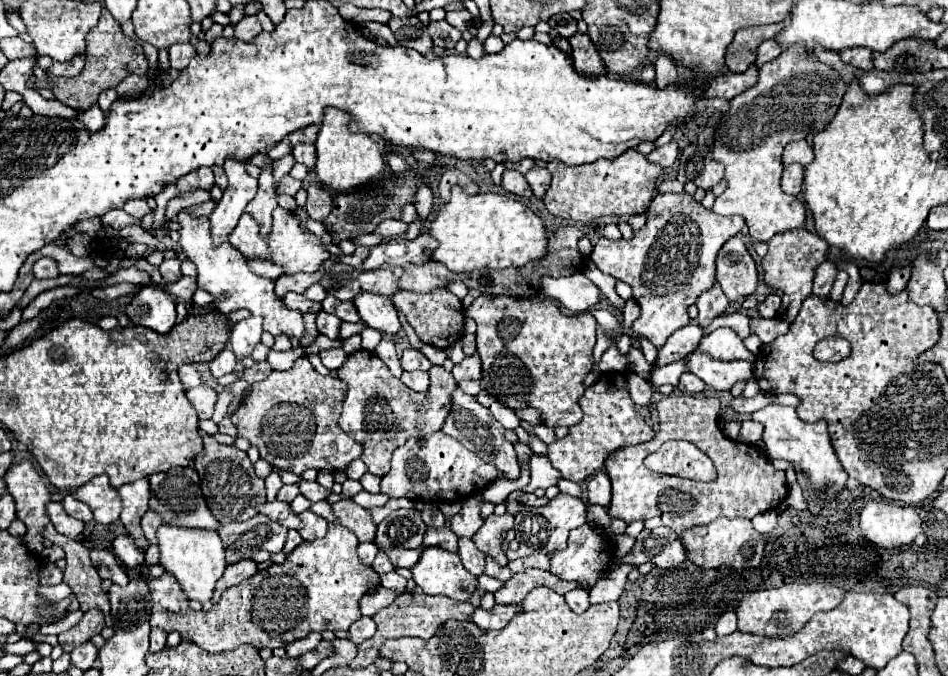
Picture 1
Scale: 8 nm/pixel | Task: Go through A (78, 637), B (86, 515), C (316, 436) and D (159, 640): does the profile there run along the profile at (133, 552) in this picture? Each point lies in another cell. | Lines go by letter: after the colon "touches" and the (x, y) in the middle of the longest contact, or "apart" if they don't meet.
A: apart
B: apart
C: apart
D: apart

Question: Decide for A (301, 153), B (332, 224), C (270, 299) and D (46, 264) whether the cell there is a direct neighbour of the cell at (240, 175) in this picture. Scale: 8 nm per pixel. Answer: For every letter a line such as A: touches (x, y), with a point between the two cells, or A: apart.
A: apart
B: apart
C: touches (211, 235)
D: apart

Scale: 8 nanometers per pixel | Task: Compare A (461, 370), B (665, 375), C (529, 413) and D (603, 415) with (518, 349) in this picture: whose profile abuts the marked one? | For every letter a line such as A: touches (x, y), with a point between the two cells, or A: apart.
A: touches (481, 364)
B: apart
C: touches (536, 409)
D: touches (580, 409)

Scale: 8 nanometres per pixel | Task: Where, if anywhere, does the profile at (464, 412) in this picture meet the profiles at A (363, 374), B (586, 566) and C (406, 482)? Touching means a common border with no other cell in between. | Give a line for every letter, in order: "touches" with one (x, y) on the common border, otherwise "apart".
A: touches (450, 408)
B: apart
C: touches (469, 449)

